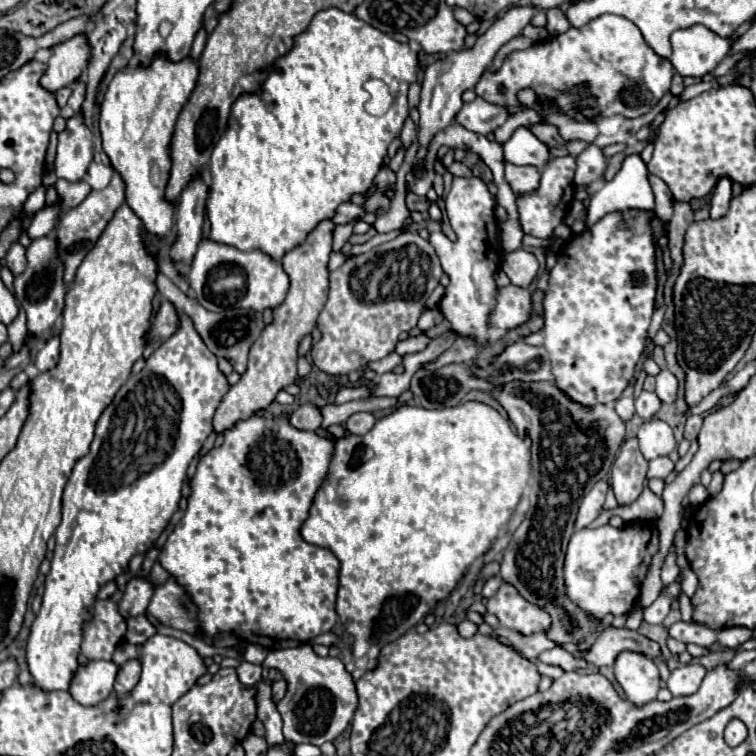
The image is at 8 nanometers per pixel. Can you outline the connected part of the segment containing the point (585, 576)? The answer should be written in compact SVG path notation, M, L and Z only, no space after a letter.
M644 523L644 527L626 525L622 529L604 525L598 529L576 531L568 543L564 561L568 595L580 605L580 609L592 613L598 619L608 613L626 613L638 597L640 581L648 571L648 561L656 553L656 545L658 529L654 523Z

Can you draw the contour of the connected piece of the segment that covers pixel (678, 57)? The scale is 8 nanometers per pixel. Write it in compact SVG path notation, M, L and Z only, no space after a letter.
M704 25L678 29L672 33L670 41L670 63L682 77L702 77L714 71L716 65L728 55L732 45L732 39L724 39Z

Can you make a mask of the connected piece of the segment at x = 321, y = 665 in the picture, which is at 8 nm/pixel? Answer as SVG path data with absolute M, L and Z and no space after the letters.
M308 643L292 647L292 649L274 649L266 655L264 667L268 669L278 669L286 681L288 681L288 691L284 695L284 699L278 703L278 711L282 715L284 721L284 737L292 743L312 743L312 745L322 745L324 741L334 741L344 729L346 725L352 721L358 697L356 697L356 689L354 689L354 681L350 677L350 673L344 669L344 663L336 657L318 657L312 647Z

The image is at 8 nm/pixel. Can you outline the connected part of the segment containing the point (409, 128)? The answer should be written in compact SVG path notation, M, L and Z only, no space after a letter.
M408 117L406 121L404 121L404 129L402 129L402 133L400 133L400 139L402 139L402 145L408 149L410 147L410 143L416 139L416 125L414 125L414 121Z

